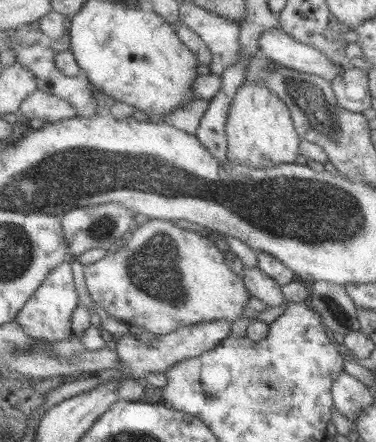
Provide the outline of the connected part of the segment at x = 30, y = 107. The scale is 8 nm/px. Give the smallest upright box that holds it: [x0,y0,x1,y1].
[21,90,77,123]

